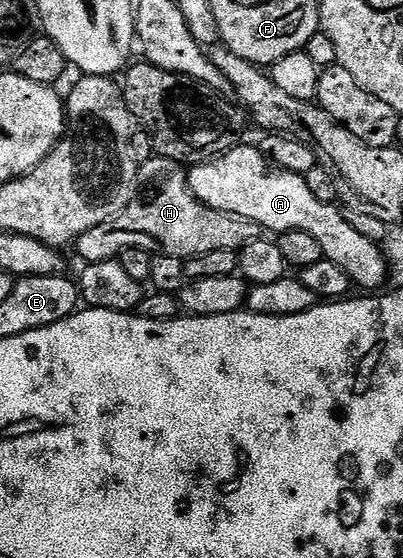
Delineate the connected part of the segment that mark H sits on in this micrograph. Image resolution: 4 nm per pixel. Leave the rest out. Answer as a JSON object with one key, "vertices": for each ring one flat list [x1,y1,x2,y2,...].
{"vertices":[[153,155,150,160,140,165,140,185,142,188,136,200,129,203,124,213,120,213,113,221,107,221,86,231,76,240,74,250,76,249,77,255,81,257,81,262,110,261,119,258,120,253,126,251,126,247,142,247,153,255,165,253,187,259,206,255,206,251,222,251,223,249,239,251,262,236,258,223,250,219,242,219,242,215,224,213,221,209,211,209,206,203,199,201,188,186,188,169,179,161]]}

